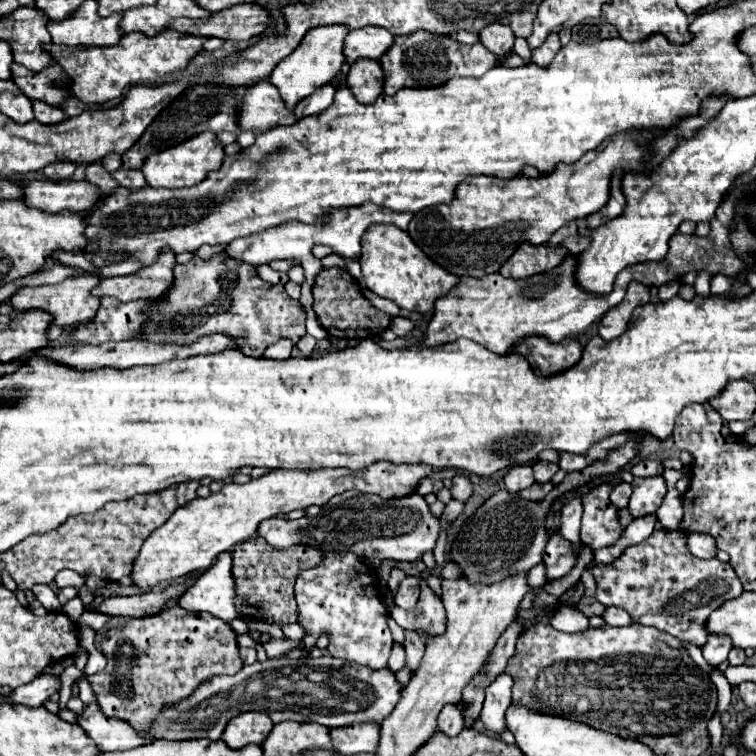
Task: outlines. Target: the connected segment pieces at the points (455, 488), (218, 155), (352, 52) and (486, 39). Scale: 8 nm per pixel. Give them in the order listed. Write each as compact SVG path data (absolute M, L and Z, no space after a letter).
M454 476L454 484L452 484L450 492L452 492L454 500L466 502L470 498L470 494L472 494L472 484L470 484L470 480L466 476Z
M204 132L204 134L198 134L178 146L172 146L164 152L158 152L158 154L152 154L144 166L142 166L142 172L146 176L146 182L148 186L152 188L182 188L182 186L194 186L194 184L200 184L208 172L212 170L220 170L224 162L224 146L222 142L218 140L216 134L212 132Z
M376 26L350 30L348 38L344 40L344 56L350 64L362 58L378 60L388 50L388 46L392 46L392 40L394 36L388 30Z
M488 24L480 30L480 42L496 56L504 56L512 50L514 46L514 34L508 26L504 24Z

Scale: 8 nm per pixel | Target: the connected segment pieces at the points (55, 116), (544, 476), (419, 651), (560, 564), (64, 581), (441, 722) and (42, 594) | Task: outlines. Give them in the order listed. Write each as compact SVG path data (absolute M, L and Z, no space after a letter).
M32 102L34 104L34 114L40 124L58 124L66 118L64 110L58 106L48 106L46 102Z
M536 462L532 468L534 468L536 482L550 482L552 476L558 472L558 464L556 462Z
M406 632L406 640L404 640L404 648L406 648L406 664L416 670L422 656L424 656L424 642L420 640L420 636L416 632Z
M554 534L544 550L544 566L546 566L546 578L548 580L558 580L562 576L566 576L572 566L576 564L578 556L572 552L572 546L560 536Z
M62 570L62 572L56 576L56 584L58 584L58 588L64 588L64 586L80 588L80 586L84 584L84 576L76 574L74 570Z
M444 706L440 716L438 716L438 730L444 732L446 736L458 736L464 730L464 720L460 714L458 706Z
M36 584L32 588L32 591L35 594L35 598L44 604L44 608L46 608L48 612L50 612L50 610L56 612L56 610L62 608L60 602L58 602L58 598L56 598L56 593L54 593L50 586L45 584Z

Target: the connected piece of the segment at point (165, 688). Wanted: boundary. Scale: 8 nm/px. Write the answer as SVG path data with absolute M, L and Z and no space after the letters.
M168 606L158 616L148 618L132 618L122 628L110 628L102 642L102 652L108 658L108 666L94 676L88 676L88 682L98 698L98 704L106 716L116 716L128 720L136 730L144 730L150 726L152 718L164 708L168 702L178 702L194 692L194 688L218 674L236 674L242 670L244 662L238 656L236 634L224 620L212 614L194 614L182 610L180 606Z

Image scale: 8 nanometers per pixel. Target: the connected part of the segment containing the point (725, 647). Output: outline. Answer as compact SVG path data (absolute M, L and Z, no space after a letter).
M712 634L712 638L708 638L708 642L702 646L704 658L710 666L718 666L720 662L724 662L730 650L732 642L728 642L728 638L716 638L716 634Z

